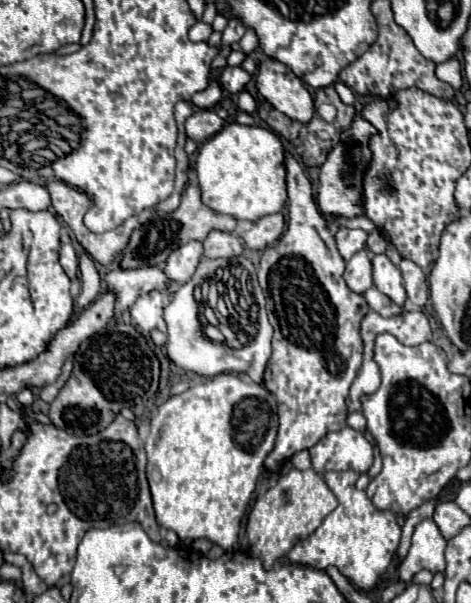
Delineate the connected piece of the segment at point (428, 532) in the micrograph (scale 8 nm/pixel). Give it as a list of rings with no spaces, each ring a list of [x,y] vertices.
[[[430,517],[424,519],[420,525],[416,525],[410,551],[398,569],[400,581],[410,583],[412,577],[422,569],[428,569],[432,573],[444,571],[446,569],[444,549],[446,549],[446,539],[438,531],[434,519]]]

